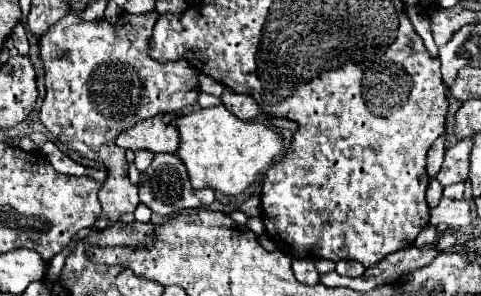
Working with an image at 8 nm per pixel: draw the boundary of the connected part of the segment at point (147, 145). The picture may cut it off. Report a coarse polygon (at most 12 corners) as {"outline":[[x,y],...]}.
{"outline":[[157,114],[123,130],[125,150],[177,152],[175,114]]}

